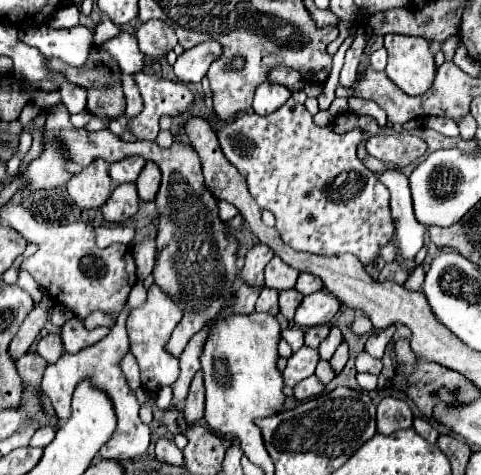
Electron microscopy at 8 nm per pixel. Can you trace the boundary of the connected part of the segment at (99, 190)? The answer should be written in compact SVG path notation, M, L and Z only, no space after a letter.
M95 160L79 174L75 174L73 180L69 180L67 184L67 192L73 204L85 210L103 206L105 200L111 196L111 188L113 186L105 160Z

